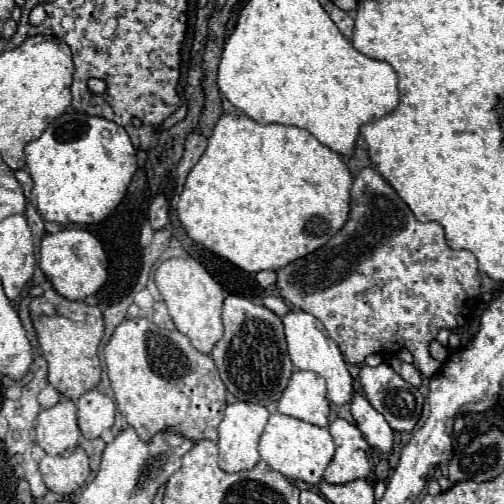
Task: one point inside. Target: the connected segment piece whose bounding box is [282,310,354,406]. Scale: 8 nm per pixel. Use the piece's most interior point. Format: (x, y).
(310, 348)

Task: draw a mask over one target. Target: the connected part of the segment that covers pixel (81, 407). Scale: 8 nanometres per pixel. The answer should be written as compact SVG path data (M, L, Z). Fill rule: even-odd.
M98 390L86 392L78 402L78 426L84 438L94 440L100 438L104 430L108 430L114 424L114 402L100 394Z

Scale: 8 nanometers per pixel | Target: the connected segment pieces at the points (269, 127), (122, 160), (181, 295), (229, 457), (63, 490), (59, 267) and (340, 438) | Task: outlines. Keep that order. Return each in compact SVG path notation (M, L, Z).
M240 110L240 116L238 114L224 114L216 126L214 126L214 132L212 136L208 138L208 146L202 154L202 158L198 160L198 164L190 170L186 182L184 182L184 188L182 188L182 194L180 194L180 200L178 200L178 206L176 206L176 212L178 212L178 220L182 222L184 230L188 232L188 236L202 244L204 248L208 248L210 252L230 260L234 266L246 270L246 272L262 272L262 270L278 270L310 252L314 252L316 248L324 246L340 228L342 224L346 222L348 218L348 212L350 212L350 188L352 188L352 176L346 168L346 164L340 160L340 156L336 152L332 152L328 146L320 144L310 132L306 130L300 130L296 126L282 126L282 124L258 124L254 122L252 118L248 118L242 110Z
M64 114L54 120L44 134L26 146L26 170L34 180L32 194L36 196L36 208L40 216L56 224L96 224L102 222L124 198L128 184L138 170L136 148L132 146L128 132L98 116L88 114Z
M184 249L179 257L170 258L156 268L154 282L168 306L168 312L176 324L176 328L186 334L192 346L204 354L210 354L214 344L222 338L222 302L224 292L222 286L210 276L210 272L192 258Z
M234 402L228 404L224 410L224 418L218 424L218 458L220 458L220 468L224 472L242 472L242 470L250 470L256 466L256 462L260 460L258 456L258 440L260 434L268 422L270 412L266 410L266 406L260 404L252 404L252 402Z
M80 446L68 458L46 454L40 460L40 472L48 490L68 496L78 490L90 474L88 454Z
M62 228L54 234L44 234L40 244L40 268L52 282L54 290L68 300L84 300L96 294L108 276L108 262L102 244L84 228Z
M336 418L330 422L330 434L336 444L336 454L324 472L324 480L330 484L346 484L366 478L372 472L368 458L370 446L362 438L358 426Z

